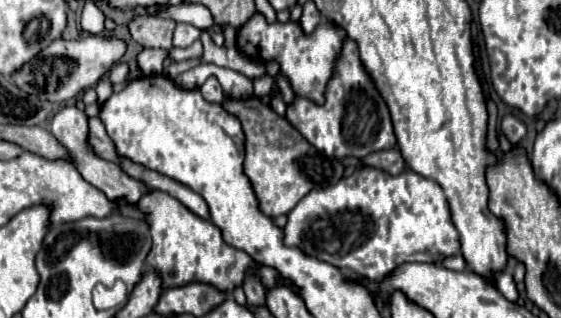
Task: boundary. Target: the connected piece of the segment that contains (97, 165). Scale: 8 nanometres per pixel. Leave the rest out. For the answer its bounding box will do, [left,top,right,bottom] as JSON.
[51,107,149,203]

